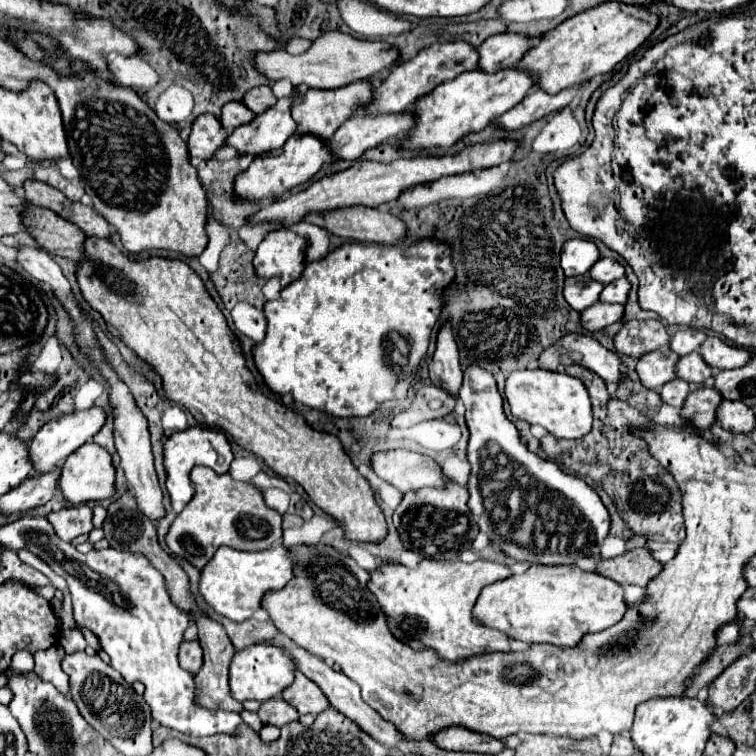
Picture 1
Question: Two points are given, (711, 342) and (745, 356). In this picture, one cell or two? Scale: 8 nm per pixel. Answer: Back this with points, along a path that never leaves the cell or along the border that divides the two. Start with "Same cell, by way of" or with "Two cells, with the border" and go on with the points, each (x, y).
Same cell, by way of (716, 344), (742, 356)

